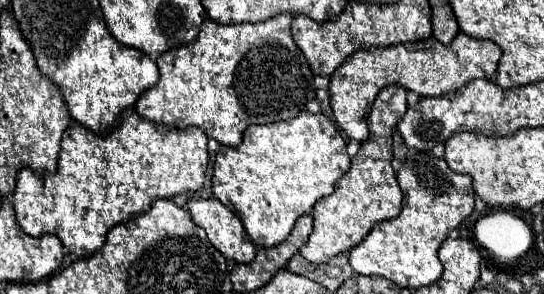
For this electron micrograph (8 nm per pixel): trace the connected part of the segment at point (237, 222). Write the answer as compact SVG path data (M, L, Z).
M189 199L187 209L193 221L207 231L211 245L235 263L251 263L255 245L247 237L241 219L217 199Z

